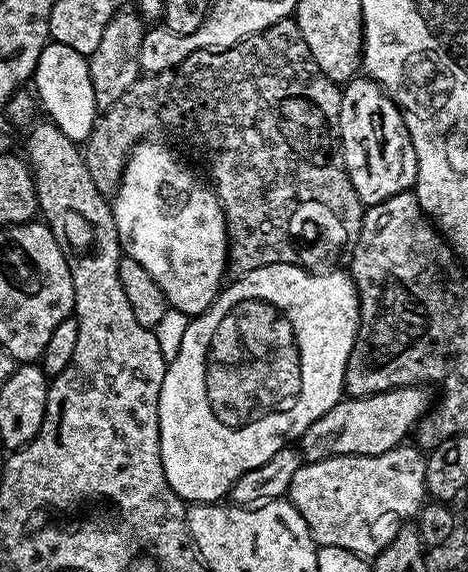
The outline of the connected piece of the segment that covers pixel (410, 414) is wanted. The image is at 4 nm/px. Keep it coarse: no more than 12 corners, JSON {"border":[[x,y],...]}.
{"border":[[424,386],[342,398],[299,439],[308,462],[378,455],[428,416]]}

